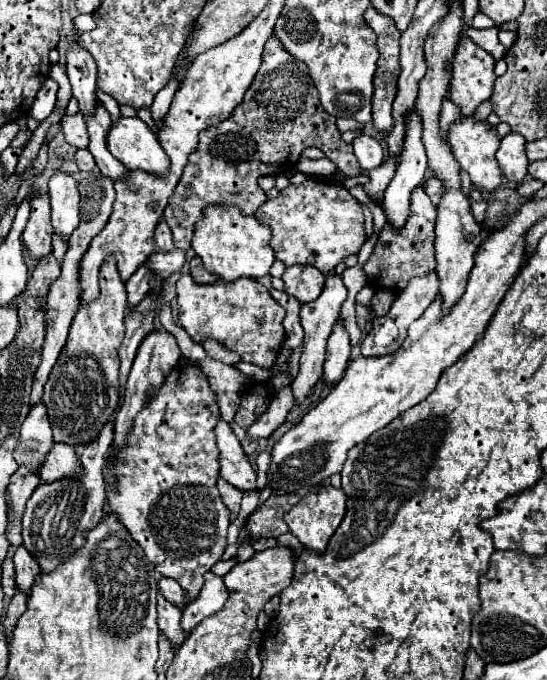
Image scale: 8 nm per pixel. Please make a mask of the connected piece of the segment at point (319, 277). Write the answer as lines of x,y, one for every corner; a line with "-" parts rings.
294,265
284,271
282,281
284,281
284,293
288,293
290,297
296,297
298,303
304,305
318,299
318,295
322,293
326,275
314,269
312,265

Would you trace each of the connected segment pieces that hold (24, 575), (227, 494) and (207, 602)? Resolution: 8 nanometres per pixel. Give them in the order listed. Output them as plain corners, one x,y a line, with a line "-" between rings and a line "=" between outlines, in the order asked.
18,547
14,553
14,567
16,567
16,583
24,593
30,593
34,579
38,577
40,569
38,563
34,561
34,557
30,557
30,553
26,551
26,547
=
222,477
218,479
218,491
220,491
220,497
224,501
224,505
230,509
230,517
232,521
238,517
238,511
240,511
240,501
242,501
242,493
238,489
234,489
232,485
228,485
226,481
222,481
=
206,573
206,583
202,587
202,593
196,597
196,601
192,601
184,609
184,615
182,615
184,631
190,633
200,621
204,621
206,617
220,611
224,607
226,599
228,599
228,589
226,589
222,577
218,577
214,573

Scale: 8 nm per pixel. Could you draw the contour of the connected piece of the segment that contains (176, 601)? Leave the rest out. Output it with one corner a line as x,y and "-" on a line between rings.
162,577
162,579
158,581
158,589
160,589
160,593
162,593
162,597
164,597
166,601
170,601
170,603
176,605
176,607
182,607
182,603
184,603
184,589
182,589
174,579

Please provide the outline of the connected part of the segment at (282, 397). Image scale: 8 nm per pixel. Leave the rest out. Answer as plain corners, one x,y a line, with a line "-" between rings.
284,385
282,389
276,391
276,397
274,397
272,405
268,407
268,411
252,427
248,427
248,437
268,439
286,421
286,417
290,413
290,403
294,403
292,387

